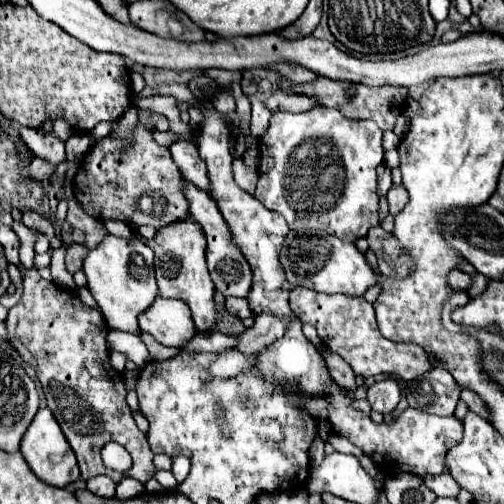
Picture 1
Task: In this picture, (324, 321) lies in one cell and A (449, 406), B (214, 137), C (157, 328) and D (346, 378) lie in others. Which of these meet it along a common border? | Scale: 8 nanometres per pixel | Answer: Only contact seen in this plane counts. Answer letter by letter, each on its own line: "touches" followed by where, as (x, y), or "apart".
A: touches (418, 375)
B: touches (289, 304)
C: apart
D: touches (342, 358)

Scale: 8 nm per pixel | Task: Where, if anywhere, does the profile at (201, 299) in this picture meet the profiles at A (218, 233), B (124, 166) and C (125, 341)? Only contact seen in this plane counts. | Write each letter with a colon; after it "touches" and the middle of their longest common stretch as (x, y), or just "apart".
A: touches (205, 250)
B: touches (172, 223)
C: apart

